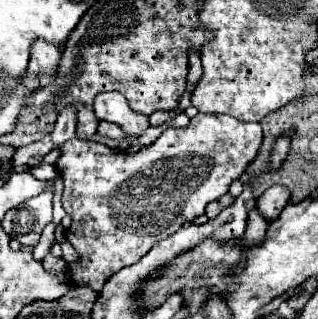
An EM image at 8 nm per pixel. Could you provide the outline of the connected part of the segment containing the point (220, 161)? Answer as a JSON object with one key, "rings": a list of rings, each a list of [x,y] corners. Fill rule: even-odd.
{"rings":[[[196,114],[190,126],[168,128],[152,146],[144,146],[136,154],[120,154],[104,144],[82,142],[78,138],[68,140],[62,146],[56,168],[64,178],[64,210],[68,216],[72,212],[72,226],[66,232],[66,240],[80,256],[78,262],[68,264],[72,282],[100,292],[112,274],[136,264],[156,242],[172,236],[184,224],[194,222],[204,214],[208,202],[224,196],[230,184],[242,178],[248,164],[256,158],[260,144],[262,128],[258,122],[246,124],[228,114]]]}

